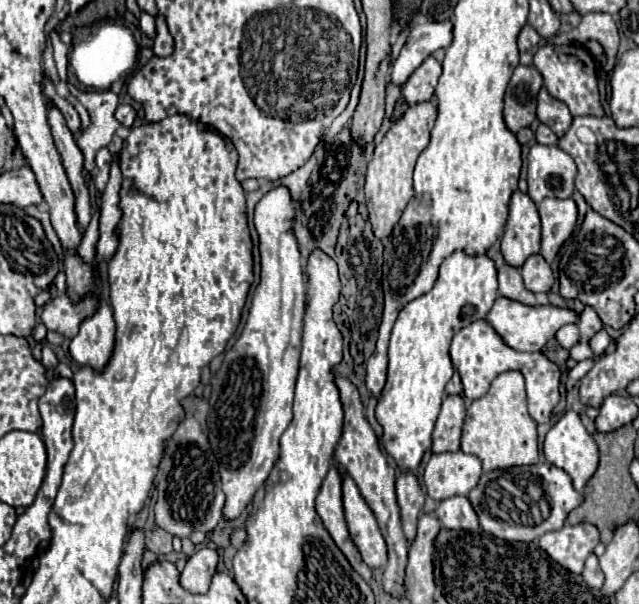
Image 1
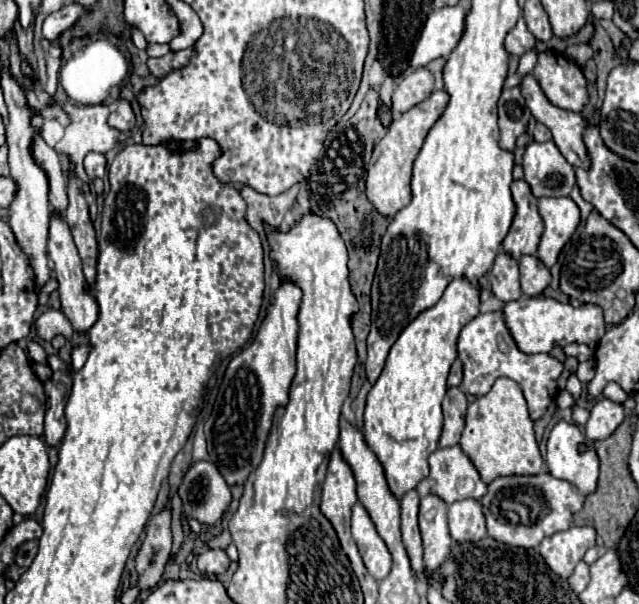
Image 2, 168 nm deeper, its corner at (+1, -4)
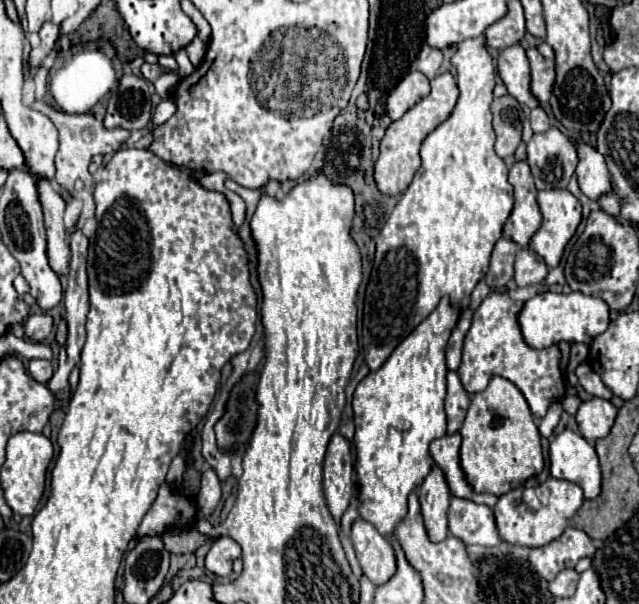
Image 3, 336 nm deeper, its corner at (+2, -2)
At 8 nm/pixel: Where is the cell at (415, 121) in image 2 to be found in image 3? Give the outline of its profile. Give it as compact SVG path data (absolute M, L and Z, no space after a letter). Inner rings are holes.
M442 74L442 76L434 78L430 82L430 86L432 86L432 92L426 98L422 98L416 106L412 106L400 120L392 122L386 128L384 138L380 140L380 156L378 156L376 164L374 164L374 180L376 180L376 186L378 186L378 190L382 194L398 196L398 194L402 194L410 186L416 170L420 168L420 154L418 154L418 150L420 150L422 140L440 122L444 122L450 116L456 100L458 100L458 86L456 86L452 74Z

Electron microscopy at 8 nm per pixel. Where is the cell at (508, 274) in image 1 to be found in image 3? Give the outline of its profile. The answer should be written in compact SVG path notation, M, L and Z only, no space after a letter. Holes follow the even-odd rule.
M500 238L494 246L490 258L490 270L486 274L486 284L492 290L504 290L506 284L514 278L514 258L518 252L518 244L508 238Z

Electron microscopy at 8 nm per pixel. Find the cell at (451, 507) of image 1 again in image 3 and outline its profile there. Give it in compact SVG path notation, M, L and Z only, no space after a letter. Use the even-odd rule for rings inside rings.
M452 498L448 510L448 528L450 534L460 538L464 544L498 546L502 542L490 506L476 504L472 500Z

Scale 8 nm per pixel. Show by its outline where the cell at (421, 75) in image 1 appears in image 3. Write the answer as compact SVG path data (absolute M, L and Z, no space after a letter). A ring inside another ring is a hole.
M414 70L410 72L388 96L388 104L386 104L386 112L390 114L392 120L398 120L404 116L406 110L410 110L418 100L422 100L424 96L430 94L430 80Z

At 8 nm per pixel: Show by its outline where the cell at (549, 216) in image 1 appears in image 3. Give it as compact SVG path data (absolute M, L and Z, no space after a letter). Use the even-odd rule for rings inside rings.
M568 190L538 192L538 204L542 212L542 226L532 236L530 248L542 256L550 268L554 268L580 224L582 206Z

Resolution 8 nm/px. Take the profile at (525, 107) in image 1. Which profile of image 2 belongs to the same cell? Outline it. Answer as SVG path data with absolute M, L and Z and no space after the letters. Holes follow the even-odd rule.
M511 88L511 90L503 90L501 98L499 98L499 146L503 150L513 152L515 148L515 140L527 132L527 124L529 124L531 112L525 106L525 100L519 92L519 88Z

